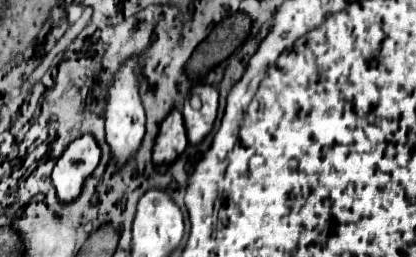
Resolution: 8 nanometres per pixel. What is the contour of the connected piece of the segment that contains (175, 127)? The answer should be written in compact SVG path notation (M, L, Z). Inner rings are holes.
M173 109L165 121L161 121L159 135L153 147L153 161L155 165L173 163L187 147L187 133L183 125L183 117L179 109Z

